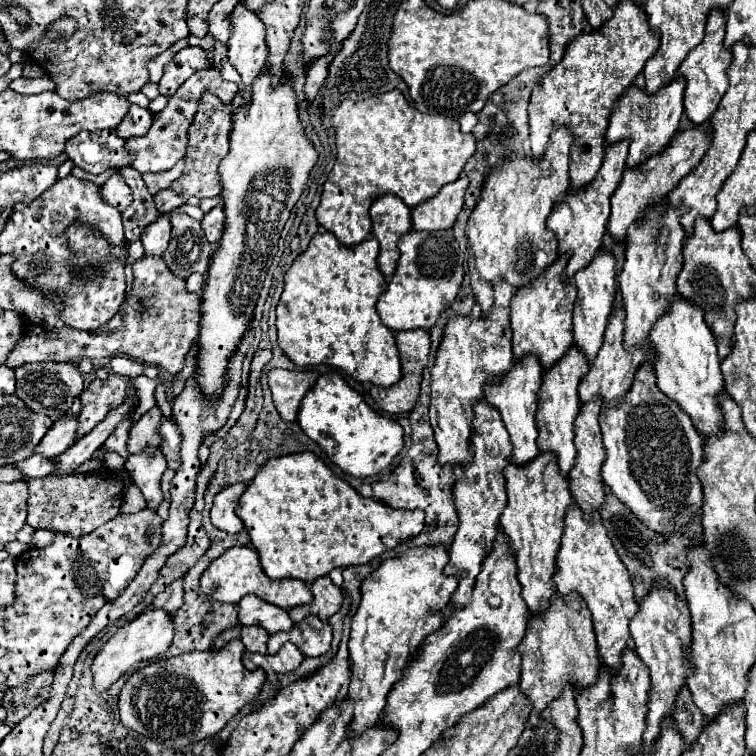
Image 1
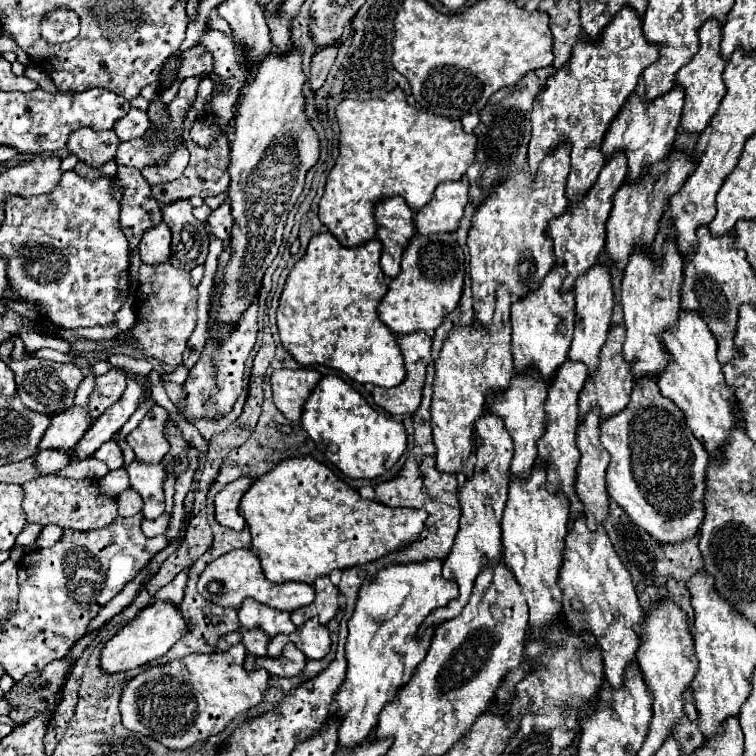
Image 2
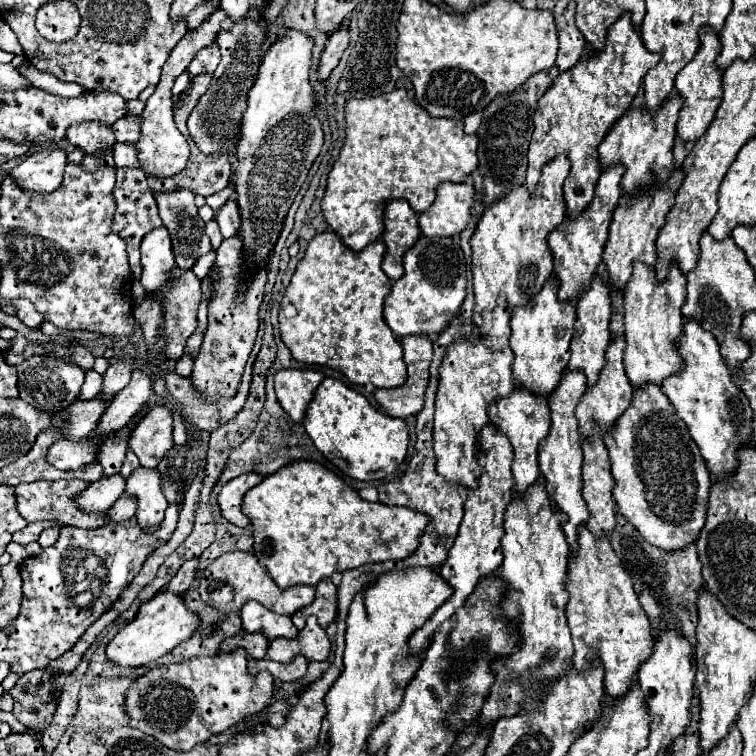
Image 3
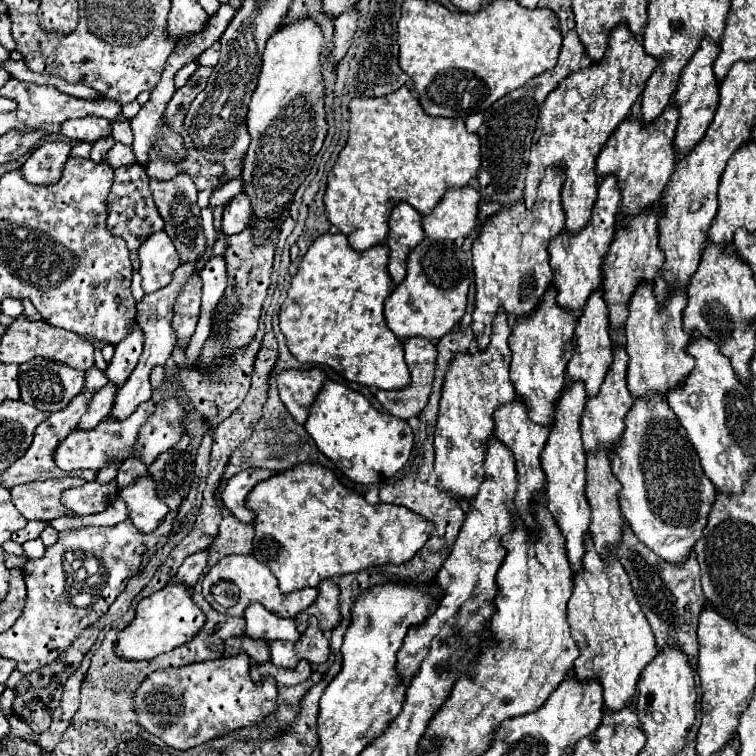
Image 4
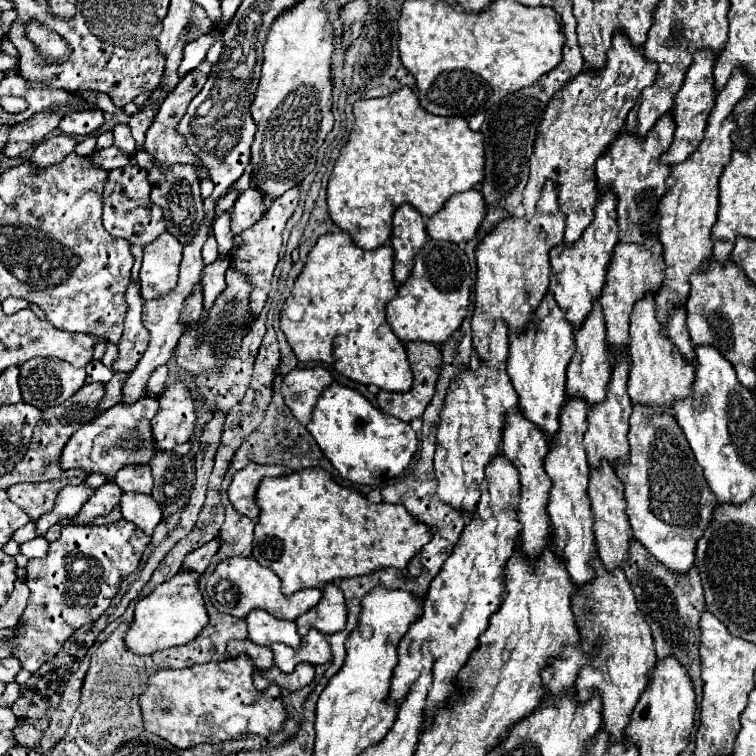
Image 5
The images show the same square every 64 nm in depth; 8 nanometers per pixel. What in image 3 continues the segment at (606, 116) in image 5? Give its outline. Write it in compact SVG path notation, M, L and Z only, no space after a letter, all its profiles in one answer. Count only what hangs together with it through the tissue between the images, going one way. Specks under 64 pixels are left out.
M622 14L616 24L608 28L602 52L592 54L590 60L582 58L574 68L554 80L550 90L540 98L534 116L534 134L528 148L526 174L526 188L530 194L536 188L542 166L564 154L572 164L566 178L566 216L574 220L588 208L602 172L598 146L606 138L606 132L610 132L610 128L628 112L638 88L642 86L642 78L658 64L658 60L658 54L644 48L638 30L630 24L630 16Z

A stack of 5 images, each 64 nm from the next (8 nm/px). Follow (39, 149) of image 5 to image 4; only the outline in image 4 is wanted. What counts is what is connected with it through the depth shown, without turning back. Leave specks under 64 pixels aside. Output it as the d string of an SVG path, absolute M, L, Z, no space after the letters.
M44 142L38 146L22 166L22 174L30 184L52 184L60 178L62 166L70 156L68 142Z

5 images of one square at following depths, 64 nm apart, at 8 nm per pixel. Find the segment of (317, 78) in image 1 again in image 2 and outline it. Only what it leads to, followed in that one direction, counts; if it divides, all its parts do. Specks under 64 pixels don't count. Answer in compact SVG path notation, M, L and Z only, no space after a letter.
M336 42L324 50L318 50L316 56L312 58L312 82L310 82L312 90L318 90L324 84L330 68L338 56L338 50L340 50L340 44Z

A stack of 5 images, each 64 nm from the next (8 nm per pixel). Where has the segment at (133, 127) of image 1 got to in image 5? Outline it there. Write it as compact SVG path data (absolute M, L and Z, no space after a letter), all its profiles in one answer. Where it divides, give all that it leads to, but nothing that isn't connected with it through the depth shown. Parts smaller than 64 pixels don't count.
M120 124L120 126L116 126L112 132L114 132L114 146L122 148L122 152L124 152L124 154L132 156L132 154L138 150L138 148L136 148L136 140L132 138L130 126Z

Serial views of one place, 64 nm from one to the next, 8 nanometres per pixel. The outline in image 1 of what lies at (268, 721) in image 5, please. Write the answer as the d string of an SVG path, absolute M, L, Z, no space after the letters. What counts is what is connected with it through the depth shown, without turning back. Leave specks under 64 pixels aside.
M240 640L228 642L222 650L208 650L208 652L188 652L176 658L158 660L152 662L138 672L134 672L128 682L124 684L120 696L118 696L118 708L120 708L120 720L126 728L136 730L142 736L148 736L168 748L184 748L188 744L200 742L204 738L210 738L218 734L228 720L232 720L240 708L254 702L256 696L262 690L262 684L266 680L264 670L246 670L242 664L244 656L244 644Z

